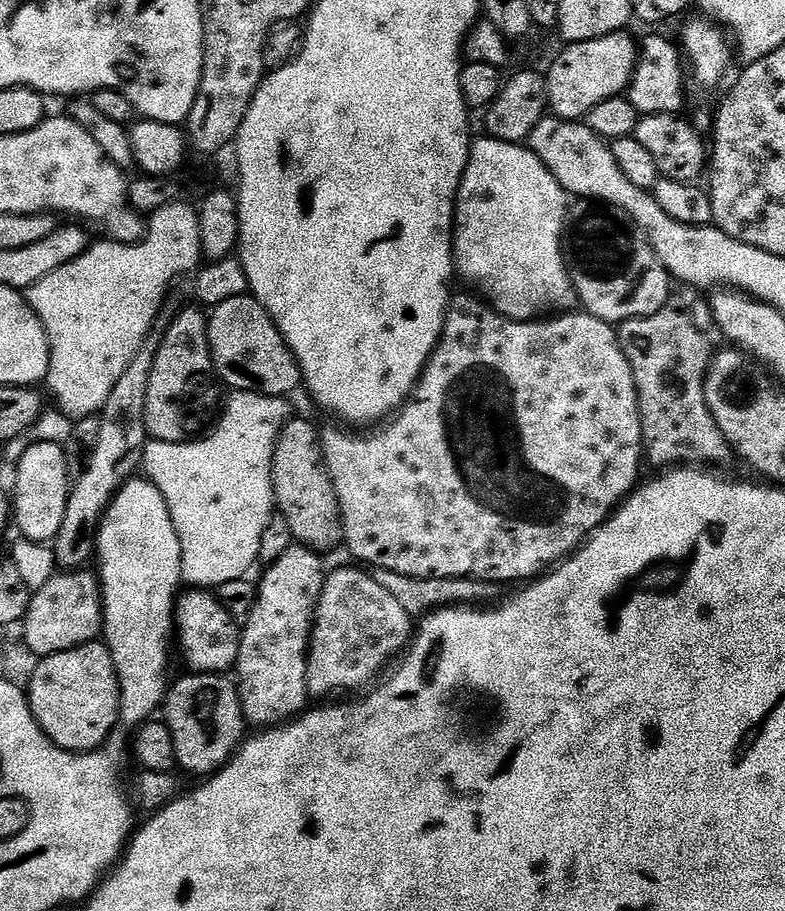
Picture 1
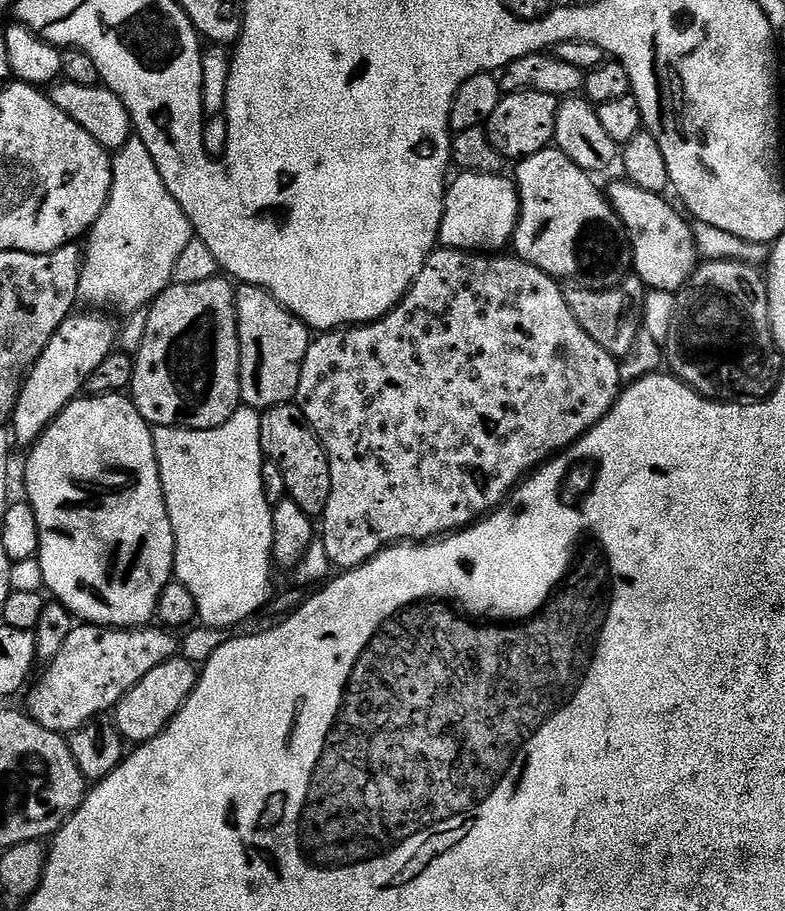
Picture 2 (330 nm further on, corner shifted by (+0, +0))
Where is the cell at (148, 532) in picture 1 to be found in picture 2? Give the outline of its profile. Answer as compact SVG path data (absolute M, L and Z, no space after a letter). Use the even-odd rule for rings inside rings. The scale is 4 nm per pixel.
M85 395L83 398L69 402L66 410L62 410L62 414L58 414L58 418L53 420L52 425L36 439L31 448L27 449L28 461L24 464L24 492L28 495L25 496L27 504L32 507L38 518L38 538L40 539L38 559L42 566L44 587L49 593L52 591L58 603L68 609L77 621L85 625L125 630L147 625L151 621L148 619L156 616L156 608L160 604L166 586L173 583L176 566L174 526L170 526L170 514L166 510L152 429L153 425L146 423L142 414L138 414L135 404L127 395Z

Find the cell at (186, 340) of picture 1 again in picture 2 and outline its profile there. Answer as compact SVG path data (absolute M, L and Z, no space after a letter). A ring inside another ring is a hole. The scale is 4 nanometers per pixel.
M217 274L208 281L197 282L194 285L180 285L173 283L156 300L152 301L146 312L145 337L142 340L141 349L134 355L134 374L130 399L135 404L138 414L146 423L158 428L189 428L190 430L210 430L222 426L241 407L240 399L240 339L238 338L238 326L236 325L236 288L231 279Z

